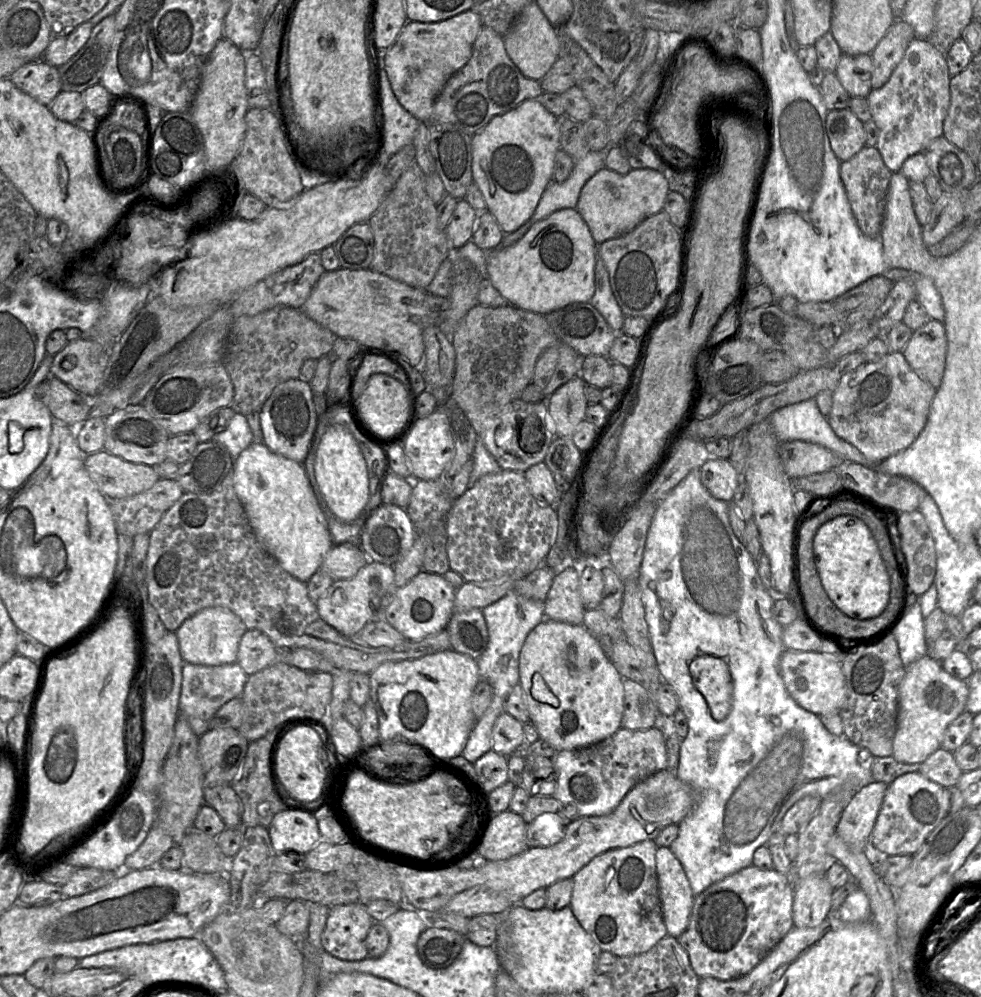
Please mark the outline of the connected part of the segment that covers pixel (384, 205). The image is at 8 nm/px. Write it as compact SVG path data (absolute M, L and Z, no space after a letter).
M413 162L399 177L390 192L368 220L374 237L371 270L410 286L426 289L452 246L438 223L437 204L425 189L425 175Z

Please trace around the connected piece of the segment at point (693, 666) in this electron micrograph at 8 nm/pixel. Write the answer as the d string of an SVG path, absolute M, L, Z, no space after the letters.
M702 655L689 665L689 671L696 688L703 694L710 706L713 693L724 700L730 694L731 678L727 664L714 656Z

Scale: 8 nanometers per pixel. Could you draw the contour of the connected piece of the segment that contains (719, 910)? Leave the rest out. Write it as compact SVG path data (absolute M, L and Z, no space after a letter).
M754 865L712 884L695 896L689 923L678 937L700 977L731 980L748 974L793 928L794 888L789 877Z

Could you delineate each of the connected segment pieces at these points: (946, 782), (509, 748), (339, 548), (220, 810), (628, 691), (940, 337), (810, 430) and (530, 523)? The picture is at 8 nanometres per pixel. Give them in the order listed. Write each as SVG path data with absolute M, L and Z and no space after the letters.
M942 746L928 756L919 772L944 788L957 785L963 773L956 763L954 753Z
M507 712L501 713L492 730L492 750L511 756L516 747L525 741L523 725Z
M334 544L325 555L320 570L334 581L350 579L367 563L369 558L355 544Z
M231 785L205 787L204 803L211 806L227 828L242 828L242 805Z
M623 678L624 711L621 726L629 730L647 730L656 724L660 714L644 686L629 678Z
M929 320L913 332L912 338L901 351L914 372L935 389L941 385L947 339L943 322Z
M815 398L781 407L774 411L769 422L779 442L794 440L806 441L823 446L837 455L842 461L855 462L864 466L876 466L853 445L839 438L828 422L828 418L820 412Z
M501 470L485 475L454 501L447 514L450 569L468 583L504 575L526 577L544 564L556 542L558 526L556 509L533 497L524 472Z

